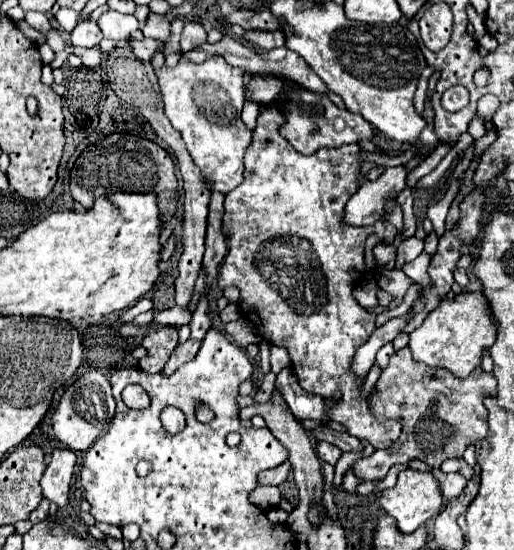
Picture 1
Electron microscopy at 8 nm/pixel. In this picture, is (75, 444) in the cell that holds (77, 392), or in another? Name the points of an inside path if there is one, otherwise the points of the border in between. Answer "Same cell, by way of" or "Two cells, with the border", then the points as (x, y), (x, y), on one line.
Same cell, by way of (63, 420)

